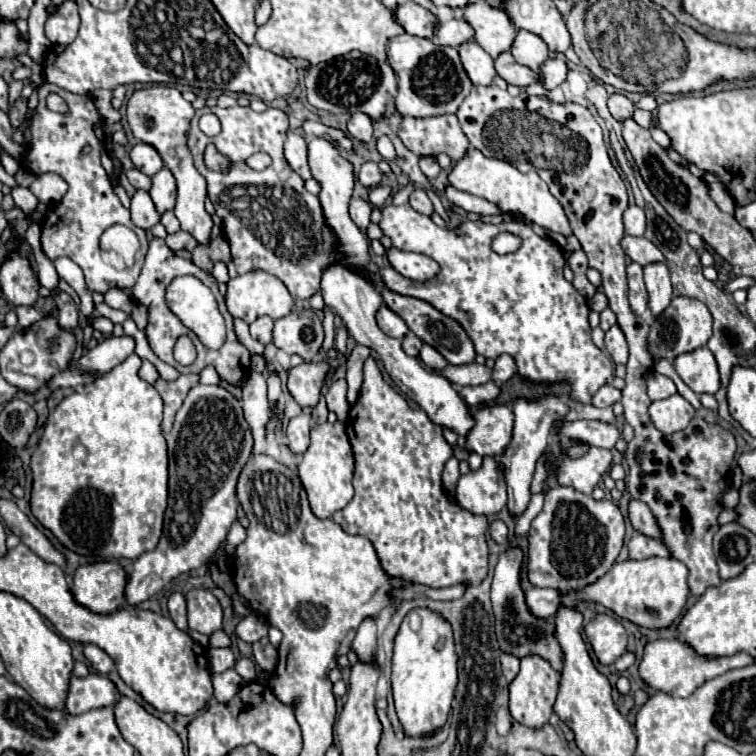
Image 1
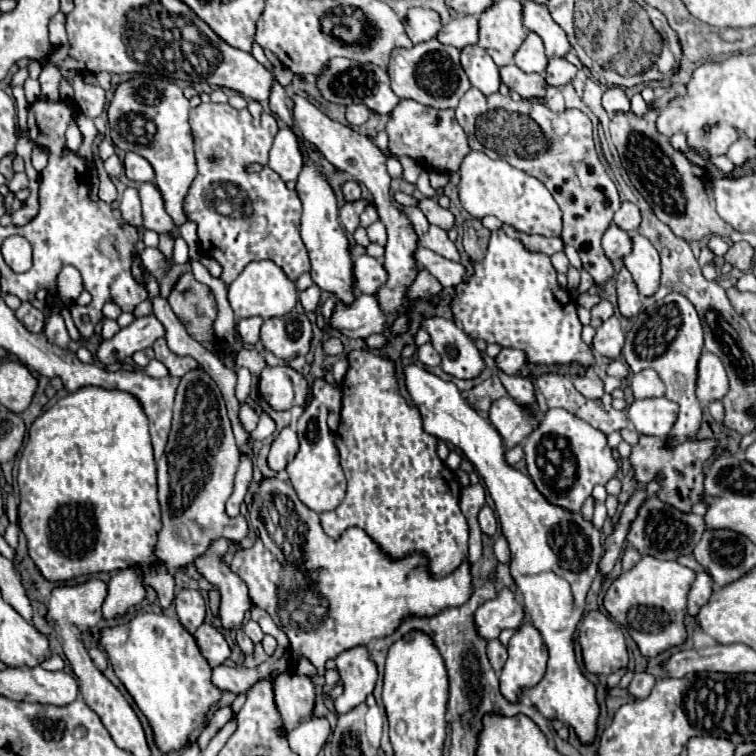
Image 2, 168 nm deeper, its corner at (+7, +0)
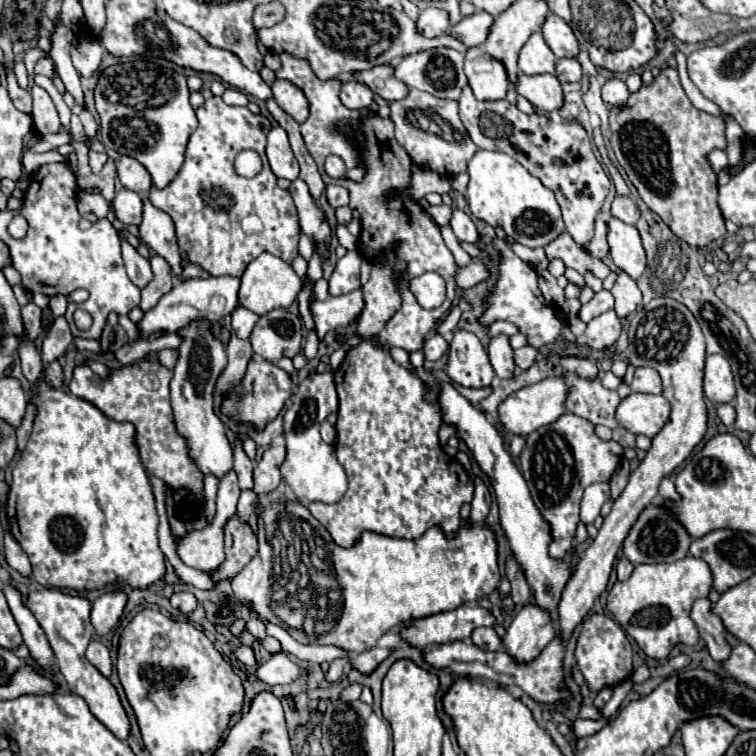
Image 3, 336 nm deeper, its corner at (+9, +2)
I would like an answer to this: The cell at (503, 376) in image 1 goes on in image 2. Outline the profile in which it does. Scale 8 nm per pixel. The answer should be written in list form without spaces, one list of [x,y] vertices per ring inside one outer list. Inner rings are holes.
[[[502,348],[500,354],[496,356],[496,366],[498,366],[498,370],[502,370],[504,374],[518,374],[524,364],[526,364],[526,356],[522,354],[522,350]]]

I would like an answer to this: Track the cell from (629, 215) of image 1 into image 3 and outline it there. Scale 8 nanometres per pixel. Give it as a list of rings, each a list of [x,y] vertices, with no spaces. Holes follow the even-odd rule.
[[[616,196],[612,202],[612,214],[626,224],[636,224],[640,218],[640,210],[630,196]]]

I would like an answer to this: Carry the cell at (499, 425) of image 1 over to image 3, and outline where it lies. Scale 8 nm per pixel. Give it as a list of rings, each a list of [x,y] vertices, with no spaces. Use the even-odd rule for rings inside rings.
[[[550,376],[550,378],[544,378],[536,384],[524,386],[518,392],[514,392],[512,396],[508,396],[508,400],[504,400],[504,404],[500,404],[500,408],[498,408],[500,422],[504,424],[504,428],[510,434],[528,436],[536,428],[556,422],[566,412],[566,400],[568,400],[566,380],[562,376]]]

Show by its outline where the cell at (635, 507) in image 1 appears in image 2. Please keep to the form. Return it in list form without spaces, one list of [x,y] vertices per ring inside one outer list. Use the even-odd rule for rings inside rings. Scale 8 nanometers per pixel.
[[[650,496],[640,506],[638,516],[630,524],[626,540],[642,556],[654,556],[654,558],[660,558],[660,560],[676,560],[678,556],[686,556],[694,550],[694,546],[700,542],[700,536],[702,536],[704,530],[706,530],[704,516],[698,516],[694,512],[682,514],[680,510],[674,510],[672,506],[666,506],[658,498]]]

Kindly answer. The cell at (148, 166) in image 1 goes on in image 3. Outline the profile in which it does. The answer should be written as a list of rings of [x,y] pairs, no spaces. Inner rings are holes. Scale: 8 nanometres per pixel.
[[[122,156],[118,162],[118,180],[124,188],[134,192],[148,192],[152,186],[152,178],[148,176],[148,170],[134,158]]]

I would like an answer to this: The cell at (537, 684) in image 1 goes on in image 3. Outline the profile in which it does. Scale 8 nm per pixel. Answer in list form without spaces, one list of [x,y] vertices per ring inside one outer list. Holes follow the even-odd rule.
[[[526,604],[514,616],[504,636],[504,646],[518,662],[528,662],[552,642],[554,634],[556,630],[550,614],[536,604]]]

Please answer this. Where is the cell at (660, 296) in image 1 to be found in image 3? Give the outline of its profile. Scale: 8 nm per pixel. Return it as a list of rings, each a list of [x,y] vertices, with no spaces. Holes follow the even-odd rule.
[[[610,216],[608,218],[608,246],[610,246],[614,264],[620,270],[624,270],[628,276],[632,276],[634,280],[640,278],[640,274],[646,268],[646,256],[644,256],[638,230]]]

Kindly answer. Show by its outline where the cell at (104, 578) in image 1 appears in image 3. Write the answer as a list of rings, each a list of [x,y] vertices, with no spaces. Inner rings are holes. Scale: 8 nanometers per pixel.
[[[44,588],[44,590],[32,590],[28,592],[24,606],[34,614],[38,624],[42,626],[48,644],[56,656],[56,664],[64,676],[64,680],[70,686],[72,694],[78,694],[86,700],[90,712],[108,728],[112,730],[120,740],[126,740],[130,734],[130,722],[128,716],[120,704],[116,688],[110,684],[108,678],[104,678],[84,656],[88,642],[94,636],[94,628],[90,624],[90,608],[92,604],[82,598],[82,596],[70,596],[54,588]]]

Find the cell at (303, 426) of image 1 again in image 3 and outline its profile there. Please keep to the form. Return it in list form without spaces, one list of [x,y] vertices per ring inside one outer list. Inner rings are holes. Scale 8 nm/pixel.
[[[278,446],[278,448],[268,448],[258,464],[258,468],[254,468],[254,490],[258,494],[268,494],[272,490],[278,488],[282,476],[280,476],[280,464],[284,462],[286,456],[286,448]]]

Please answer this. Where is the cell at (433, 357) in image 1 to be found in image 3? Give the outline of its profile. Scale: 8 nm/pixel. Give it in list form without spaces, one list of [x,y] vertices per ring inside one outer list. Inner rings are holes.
[[[432,334],[426,342],[424,342],[424,356],[426,360],[440,360],[448,350],[448,342],[440,336],[440,334]]]

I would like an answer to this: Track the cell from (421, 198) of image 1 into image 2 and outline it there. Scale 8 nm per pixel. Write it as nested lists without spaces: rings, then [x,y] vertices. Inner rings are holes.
[[[420,198],[418,208],[424,212],[430,224],[436,224],[444,230],[450,230],[454,226],[454,216],[450,210],[444,210],[434,198]]]

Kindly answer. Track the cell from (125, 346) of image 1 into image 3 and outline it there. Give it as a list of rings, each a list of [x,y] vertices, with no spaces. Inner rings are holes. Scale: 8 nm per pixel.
[[[210,276],[206,280],[180,282],[172,288],[172,292],[168,292],[166,296],[160,298],[156,308],[152,308],[150,312],[144,314],[142,322],[138,322],[138,326],[140,326],[142,334],[148,336],[158,330],[176,332],[176,328],[180,328],[180,324],[188,324],[188,320],[196,320],[196,316],[208,316],[208,320],[218,322],[238,306],[238,288],[240,288],[238,276],[216,276],[216,278]]]

